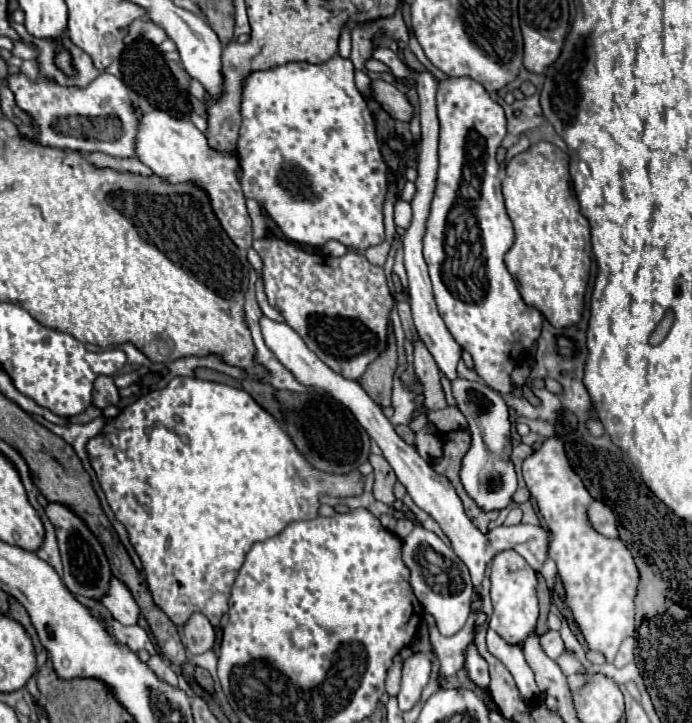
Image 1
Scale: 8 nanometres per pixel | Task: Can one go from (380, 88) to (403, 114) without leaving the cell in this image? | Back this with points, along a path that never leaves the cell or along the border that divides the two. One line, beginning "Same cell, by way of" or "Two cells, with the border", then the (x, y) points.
Same cell, by way of (393, 102)

